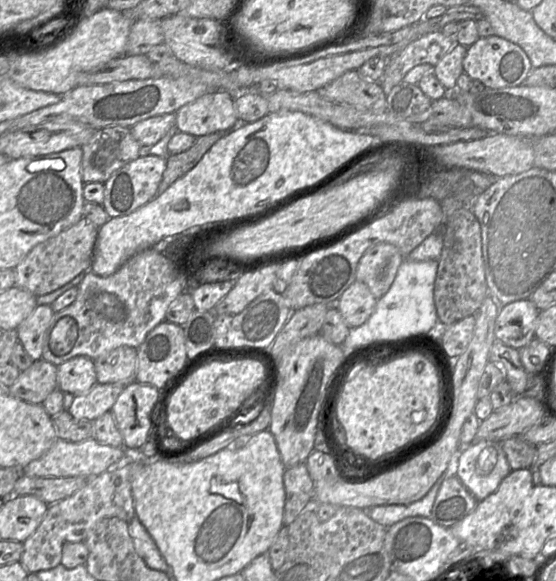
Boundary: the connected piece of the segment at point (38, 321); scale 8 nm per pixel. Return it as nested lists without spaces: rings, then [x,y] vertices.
[[[37,305],[33,312],[17,327],[18,341],[36,361],[42,358],[44,334],[53,316],[51,305]]]

